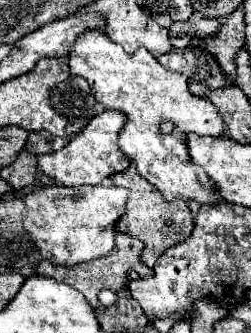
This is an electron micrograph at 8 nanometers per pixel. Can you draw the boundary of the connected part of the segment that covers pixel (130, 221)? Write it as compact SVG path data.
M130 166L126 172L114 174L112 178L108 178L110 184L114 186L122 186L130 190L130 200L128 200L128 210L124 214L124 218L120 218L120 224L116 224L118 232L130 234L134 238L140 238L146 246L144 246L144 254L142 254L142 262L152 268L154 262L174 244L184 242L192 228L194 228L194 220L192 214L186 206L186 202L164 202L164 198L160 198L160 192L148 182L144 180L136 166Z

